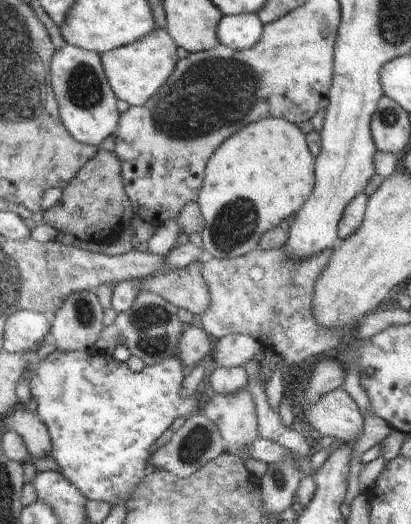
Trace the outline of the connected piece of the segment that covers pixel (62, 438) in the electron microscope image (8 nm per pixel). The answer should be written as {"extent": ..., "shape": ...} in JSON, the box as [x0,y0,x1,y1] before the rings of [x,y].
{"extent":[23,349,201,507],"shape":[[[56,349],[42,359],[30,357],[30,362],[26,365],[23,375],[27,377],[30,394],[36,400],[36,413],[48,429],[49,437],[51,438],[51,456],[58,463],[59,472],[70,482],[75,483],[88,500],[102,501],[113,507],[120,501],[126,502],[130,500],[130,496],[134,494],[135,488],[138,488],[146,474],[147,461],[151,458],[152,454],[152,444],[168,430],[172,422],[176,418],[190,418],[200,412],[201,407],[198,405],[198,400],[194,395],[191,397],[181,395],[186,372],[187,369],[177,356],[162,359],[158,364],[154,364],[154,366],[145,366],[140,372],[135,372],[128,367],[126,362],[114,359],[112,353],[108,351],[101,352],[98,349],[92,349],[64,352]]]}

